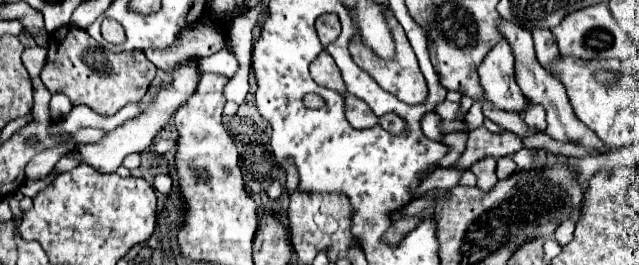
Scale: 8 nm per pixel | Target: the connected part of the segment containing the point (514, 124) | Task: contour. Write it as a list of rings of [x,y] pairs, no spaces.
[[[482,110],[484,118],[492,120],[494,124],[502,126],[504,130],[512,130],[518,136],[532,136],[537,132],[532,128],[528,128],[526,123],[522,120],[521,115],[515,112],[507,112],[505,110]]]

